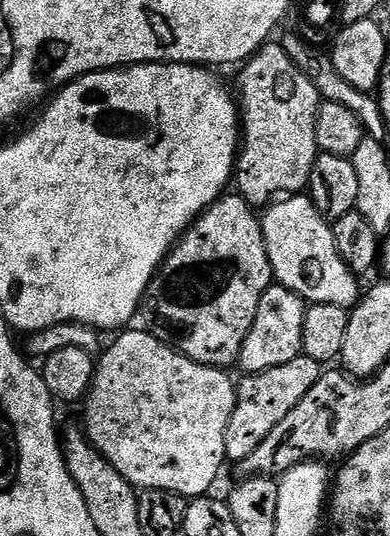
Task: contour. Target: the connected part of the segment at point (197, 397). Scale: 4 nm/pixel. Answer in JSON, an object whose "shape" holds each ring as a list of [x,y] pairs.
{"shape":[[[127,329],[125,332],[119,333],[118,338],[106,351],[101,351],[100,357],[96,362],[94,371],[94,383],[90,385],[90,393],[85,399],[86,406],[86,426],[84,425],[84,433],[89,438],[90,443],[101,452],[104,457],[110,461],[112,468],[116,468],[116,472],[120,472],[120,476],[124,476],[124,480],[128,480],[131,486],[139,491],[147,490],[167,490],[173,494],[181,494],[187,500],[200,498],[211,493],[210,490],[214,486],[214,481],[218,478],[218,473],[222,470],[222,465],[227,465],[226,456],[226,429],[230,423],[230,417],[234,411],[234,399],[236,397],[235,379],[230,379],[225,369],[216,366],[205,366],[199,362],[194,362],[191,358],[185,358],[179,350],[175,350],[173,346],[162,342],[149,329],[134,330]]]}

